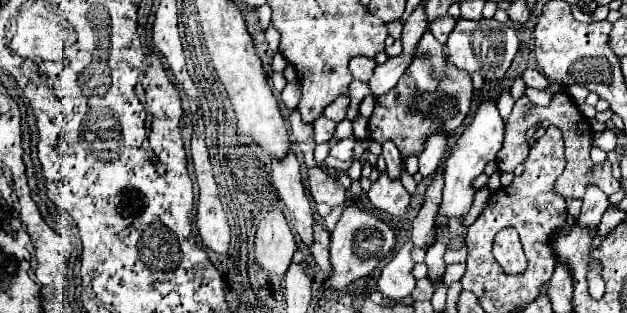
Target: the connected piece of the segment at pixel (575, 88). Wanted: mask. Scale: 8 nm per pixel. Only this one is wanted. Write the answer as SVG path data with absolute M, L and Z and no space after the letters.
M574 84L568 88L568 94L576 104L581 104L586 101L589 90L584 85Z

